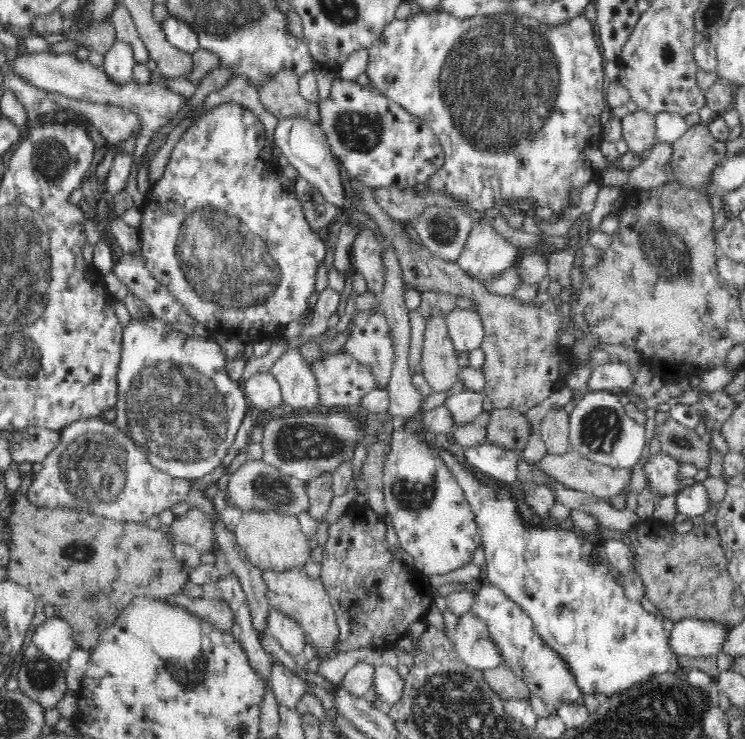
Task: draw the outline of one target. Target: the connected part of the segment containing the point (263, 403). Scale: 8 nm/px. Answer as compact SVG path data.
M269 372L256 373L242 383L245 397L254 404L256 412L270 411L285 402L278 380Z

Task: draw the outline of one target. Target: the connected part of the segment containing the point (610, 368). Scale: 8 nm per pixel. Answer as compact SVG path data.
M618 360L594 366L587 381L589 391L608 390L622 397L624 391L634 388L634 373Z

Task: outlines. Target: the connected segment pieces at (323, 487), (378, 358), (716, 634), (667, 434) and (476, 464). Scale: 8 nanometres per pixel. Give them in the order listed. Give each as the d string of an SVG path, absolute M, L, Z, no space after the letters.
M323 472L321 476L309 482L305 492L308 498L308 512L316 522L326 520L333 500L333 474Z
M381 302L377 308L354 310L350 316L349 328L350 334L338 353L346 353L358 365L366 367L368 373L374 376L374 389L389 392L389 384L396 364L396 349L394 348L394 337L388 322L388 315L383 310Z
M680 619L673 623L668 636L668 649L678 657L719 656L720 644L728 630L712 621Z
M672 418L656 428L662 443L662 452L676 463L689 463L697 471L710 466L710 446L706 437L700 437L694 428L688 428Z
M488 440L466 449L465 457L471 469L500 481L502 486L510 485L518 479L520 464L523 462L520 451Z

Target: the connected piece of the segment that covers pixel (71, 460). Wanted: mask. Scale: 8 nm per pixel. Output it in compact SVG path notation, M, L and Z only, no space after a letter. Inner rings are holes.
M100 417L82 419L69 424L61 432L61 444L52 450L43 463L44 468L38 472L37 482L27 492L29 502L34 505L74 505L80 506L85 512L102 514L104 517L118 521L145 522L158 515L162 510L184 501L192 489L192 480L172 477L152 467L140 450L122 431Z

